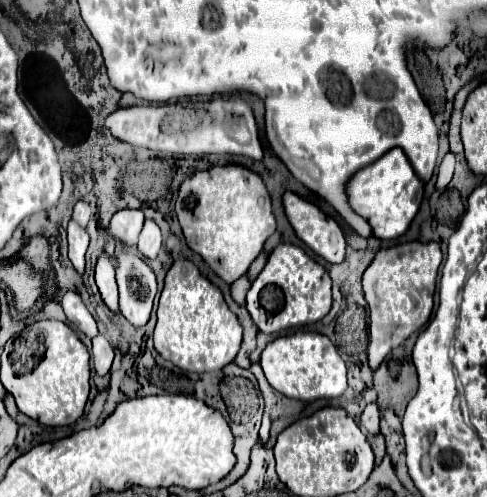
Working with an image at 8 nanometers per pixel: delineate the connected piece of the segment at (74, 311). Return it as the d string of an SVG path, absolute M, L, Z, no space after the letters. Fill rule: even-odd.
M68 290L64 296L62 296L62 308L66 312L66 318L70 324L74 324L78 330L82 330L86 336L94 338L98 334L96 330L96 320L92 318L92 314L88 312L86 304L82 302L80 294L74 292L74 290Z

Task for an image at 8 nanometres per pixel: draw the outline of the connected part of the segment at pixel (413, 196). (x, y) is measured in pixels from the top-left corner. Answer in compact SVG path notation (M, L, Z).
M392 148L374 164L362 168L358 174L352 176L348 182L348 200L356 214L366 218L372 226L376 238L396 238L404 234L414 220L420 202L424 198L424 182L414 172L410 160L402 152L402 148Z

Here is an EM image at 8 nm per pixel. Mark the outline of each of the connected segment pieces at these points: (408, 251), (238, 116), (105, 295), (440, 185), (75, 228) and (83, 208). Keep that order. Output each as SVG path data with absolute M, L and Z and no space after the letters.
M406 242L394 248L380 250L372 260L372 264L366 268L362 286L364 286L364 298L370 308L368 360L372 370L376 370L378 364L394 348L398 348L410 334L414 334L428 322L432 312L432 296L440 262L442 262L442 250L438 244Z
M240 94L214 96L214 114L206 110L204 102L198 98L164 106L119 108L105 119L104 126L122 142L150 150L180 152L180 154L222 152L222 154L244 154L254 160L264 158L264 150L256 134L252 106Z
M100 254L94 268L96 284L102 294L102 300L112 312L118 312L118 286L114 278L114 258L108 254Z
M448 152L440 164L440 170L438 170L438 182L436 182L436 188L438 190L444 190L448 186L448 182L452 180L452 174L454 174L454 162L456 162L456 156L452 152Z
M70 220L70 224L68 224L68 258L80 274L84 274L86 248L88 248L88 232L82 226L78 226L78 222Z
M78 200L76 202L76 206L74 206L74 220L78 220L82 226L86 226L88 224L88 220L90 220L90 214L92 214L92 210L90 210L90 206L88 206L88 202L84 202L84 200Z

